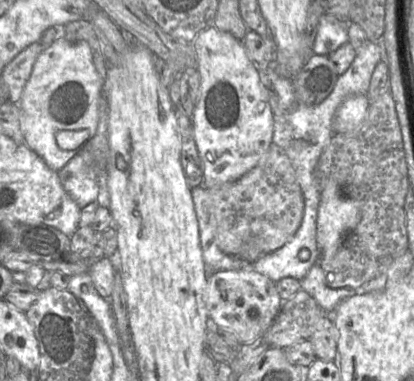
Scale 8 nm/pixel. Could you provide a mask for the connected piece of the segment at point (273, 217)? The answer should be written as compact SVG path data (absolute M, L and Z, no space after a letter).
M272 144L271 148L269 149L269 151L267 152L266 156L254 167L252 168L250 171L248 171L246 174L244 174L242 177L240 177L239 179L233 181L233 182L229 182L229 183L225 183L222 184L220 186L217 187L213 187L213 188L206 188L204 185L201 184L201 186L203 188L205 188L208 191L208 194L210 195L210 216L211 216L211 226L212 226L212 230L213 230L213 234L215 236L215 242L217 244L217 246L220 248L220 250L230 256L239 256L240 258L243 258L246 261L249 262L253 262L256 259L258 259L259 257L261 257L262 255L271 253L276 251L277 249L281 248L282 246L284 246L291 238L292 236L296 233L296 231L298 230L298 228L301 225L302 222L302 218L303 218L303 214L304 214L304 207L305 207L305 201L304 201L304 197L303 197L303 193L302 190L297 182L296 179L296 174L295 174L295 169L291 163L291 160L289 159L289 157L286 155L286 153L284 152L284 150L282 148L280 148L277 145Z

